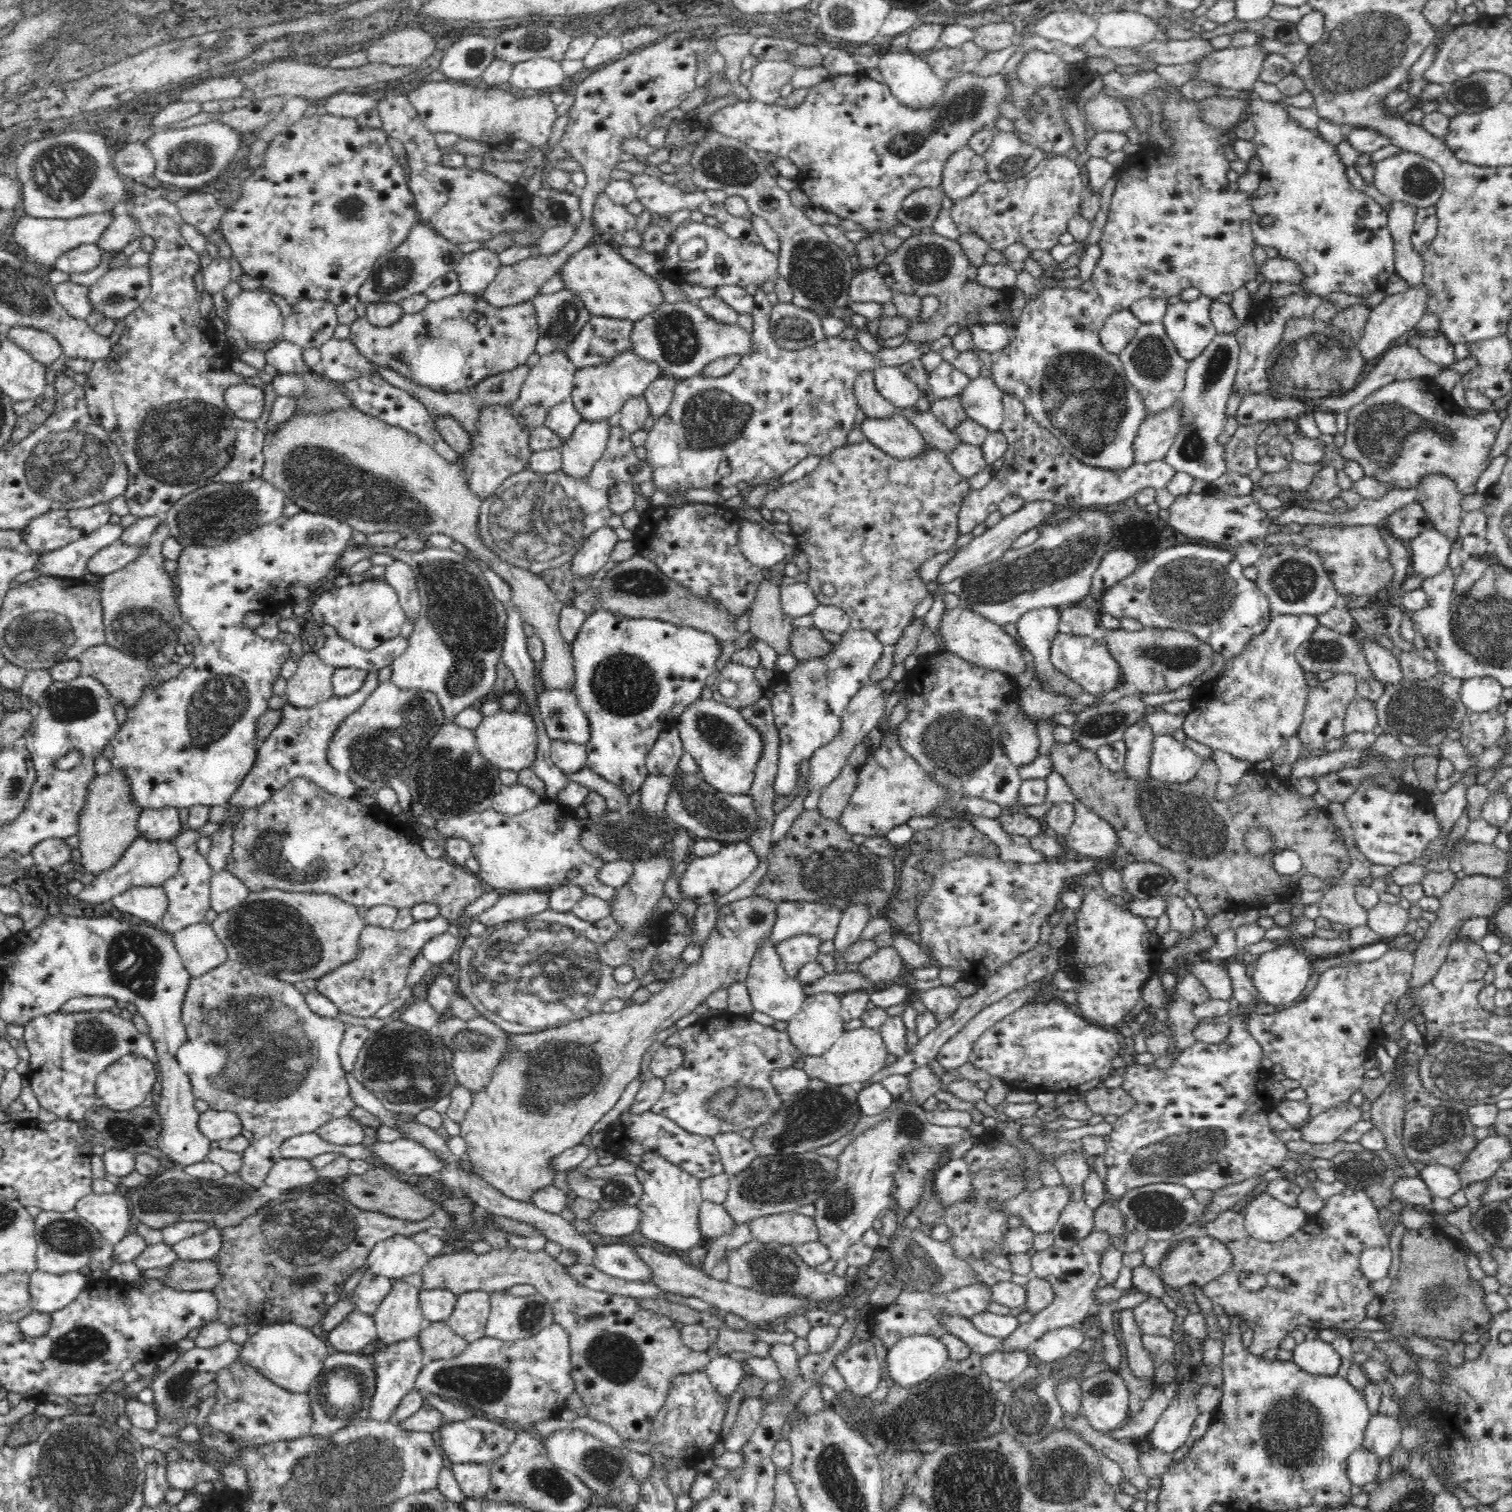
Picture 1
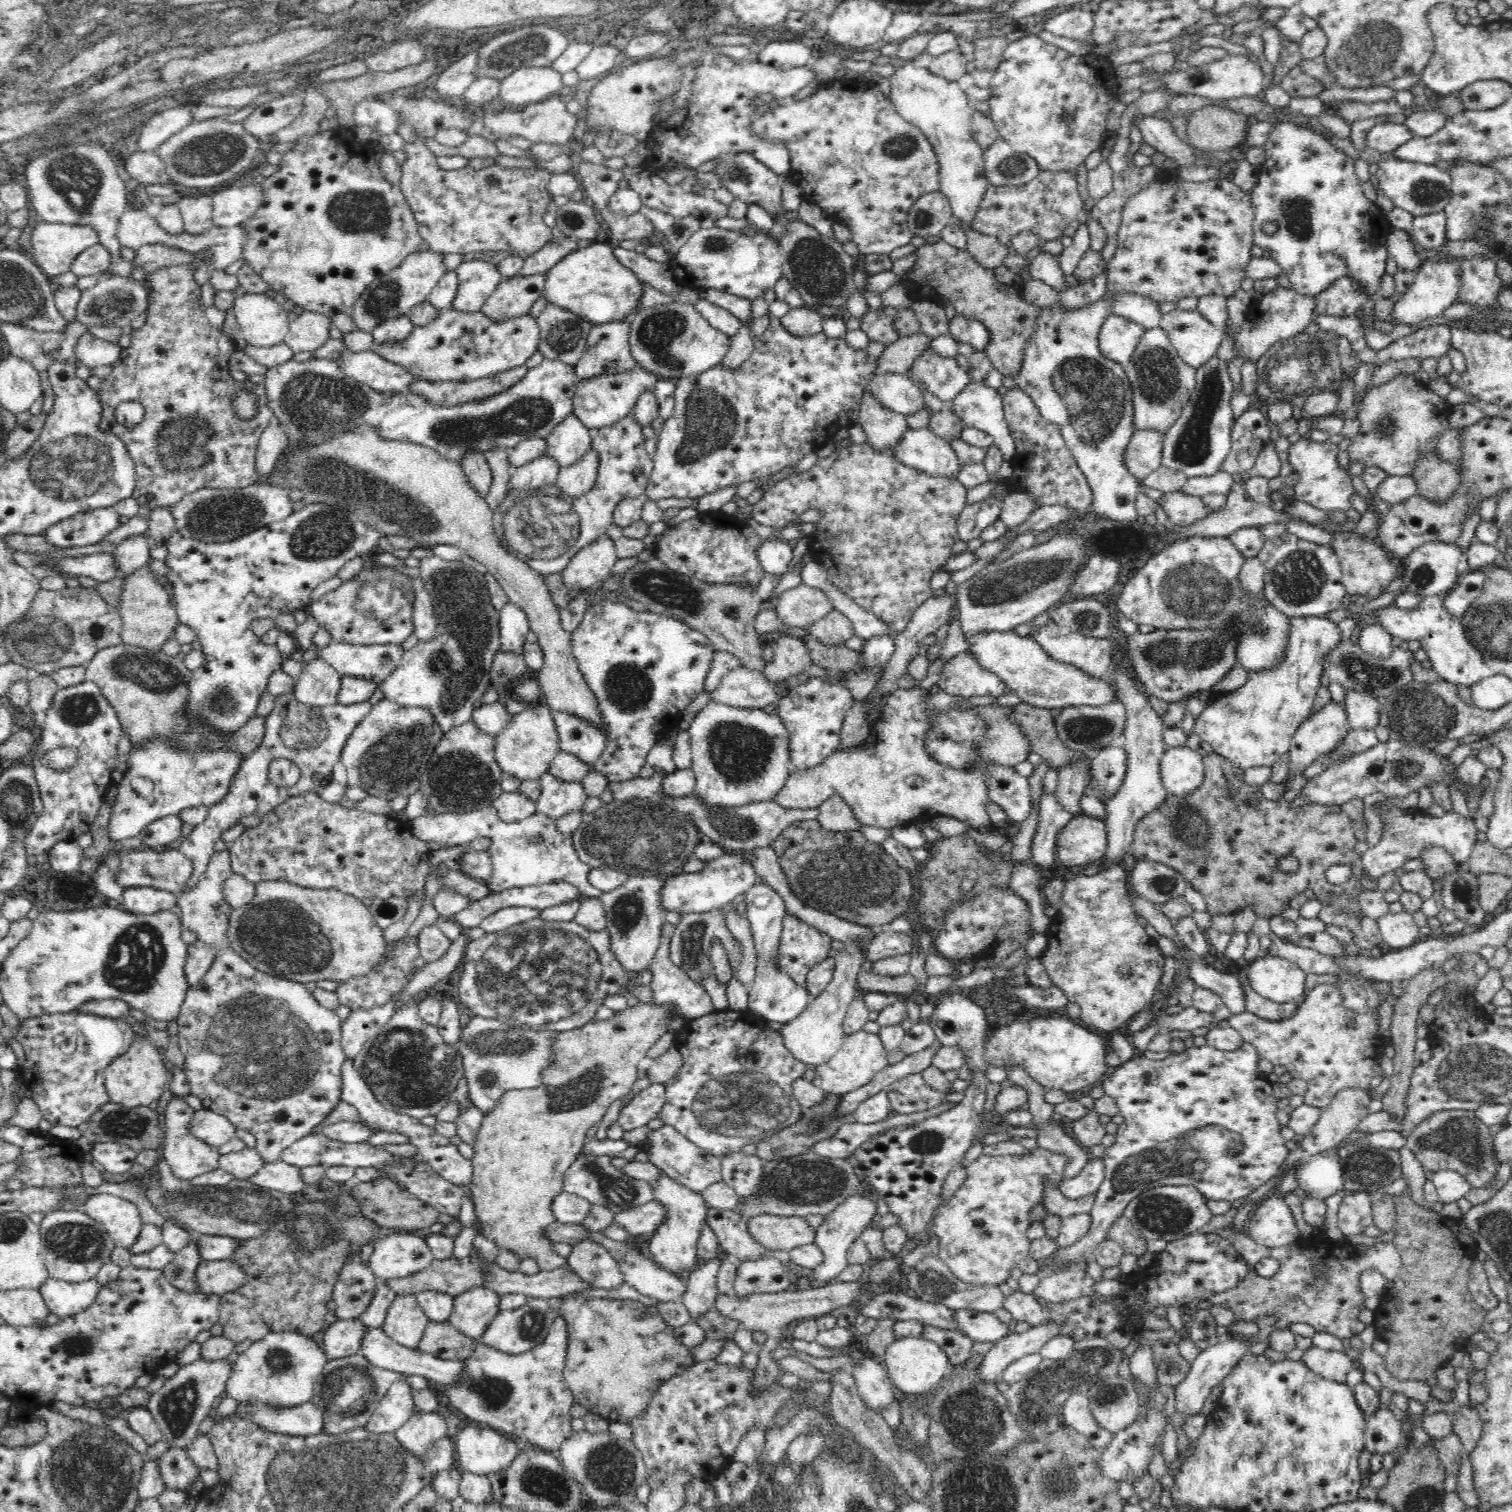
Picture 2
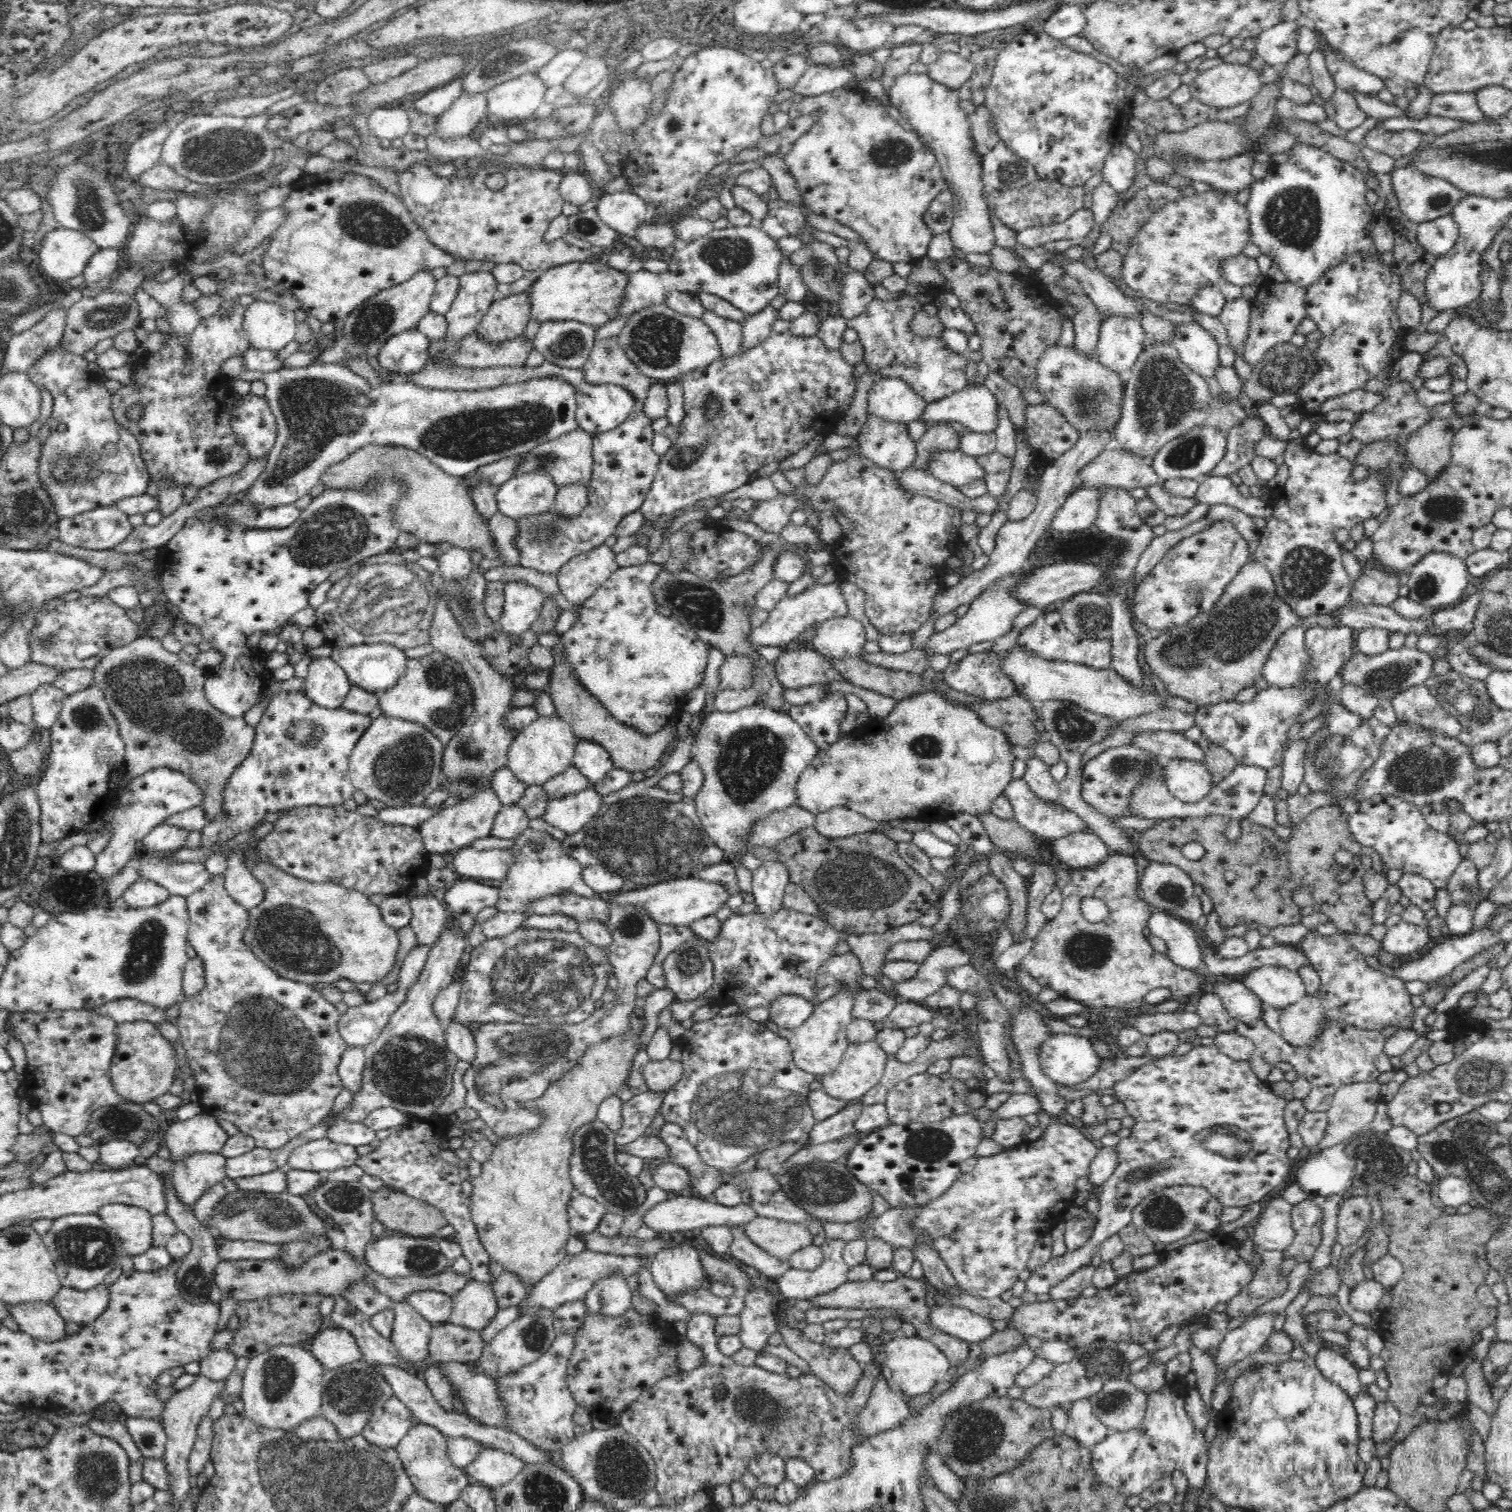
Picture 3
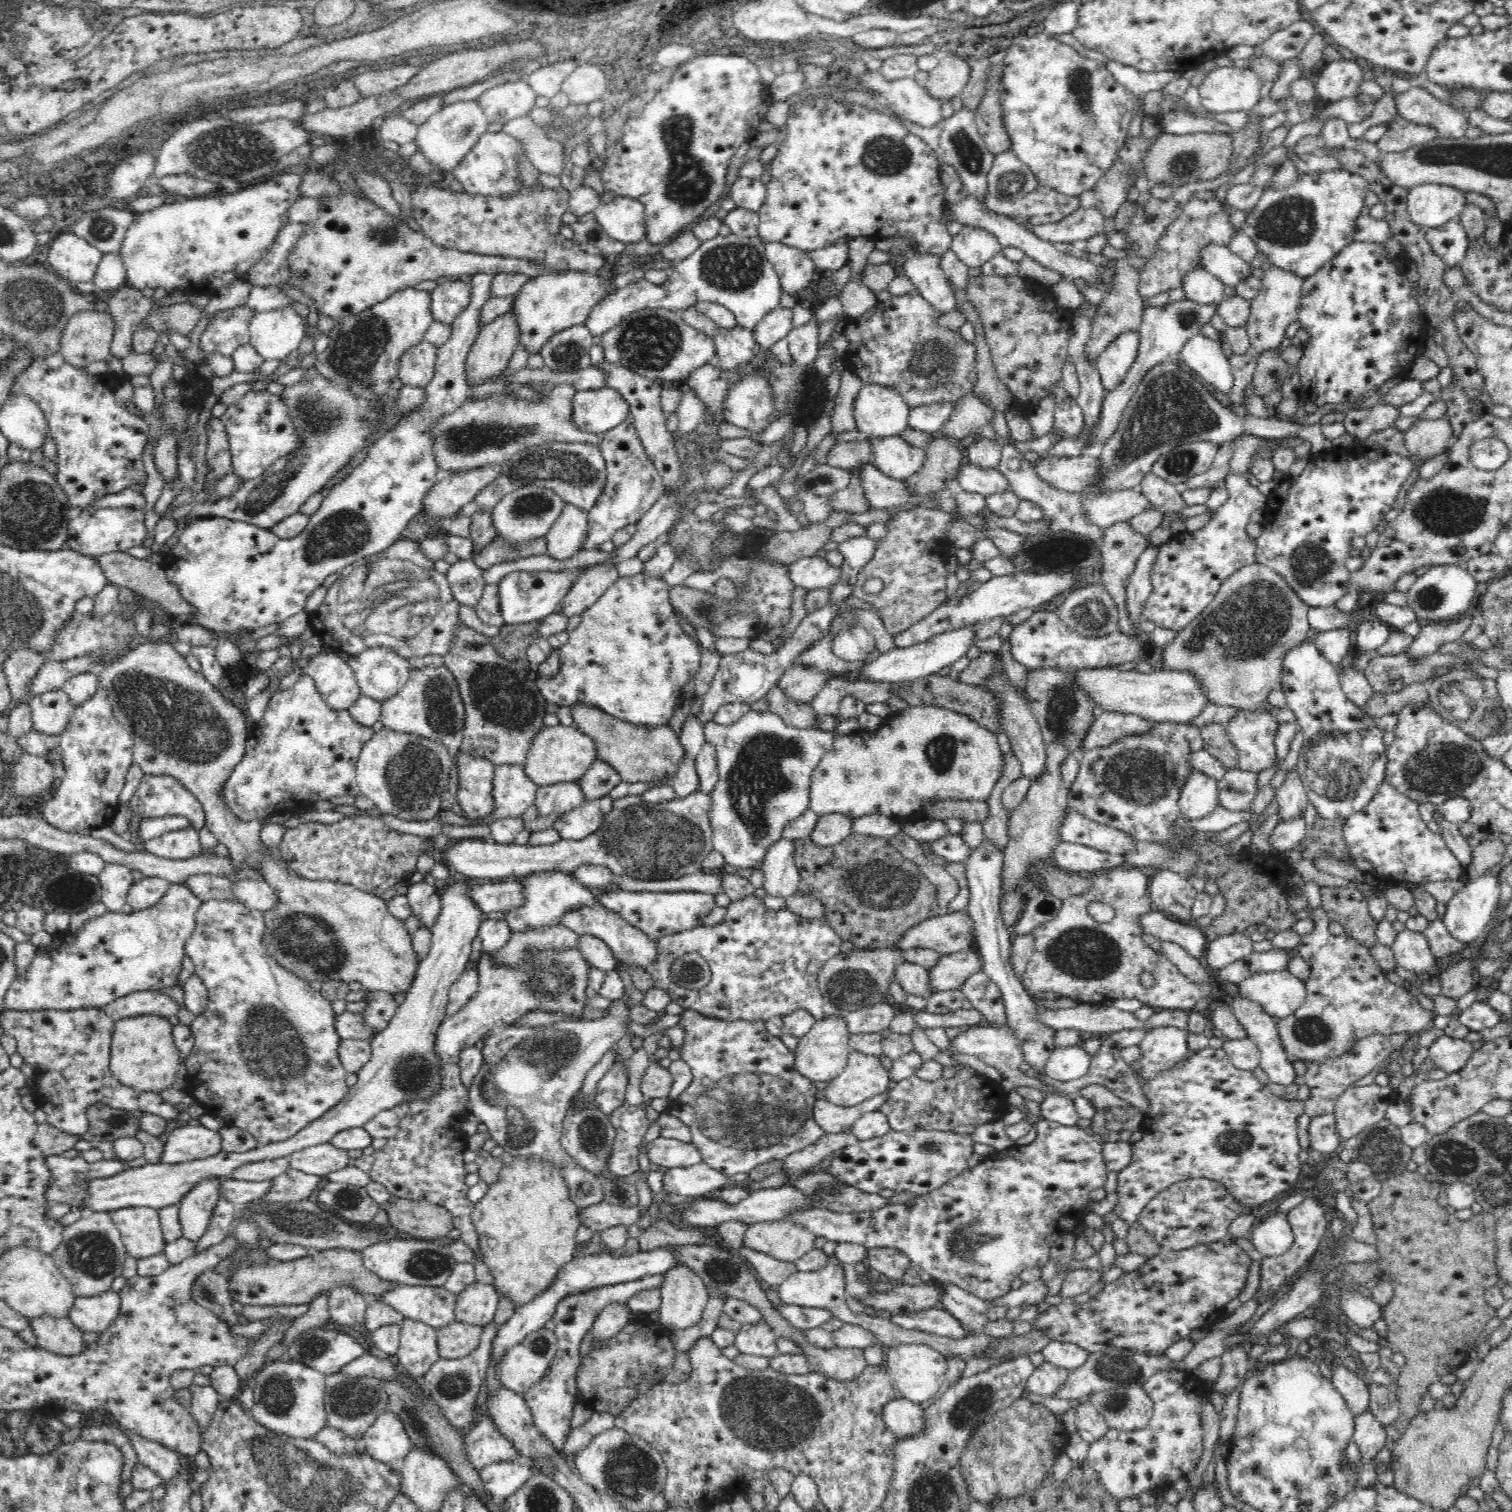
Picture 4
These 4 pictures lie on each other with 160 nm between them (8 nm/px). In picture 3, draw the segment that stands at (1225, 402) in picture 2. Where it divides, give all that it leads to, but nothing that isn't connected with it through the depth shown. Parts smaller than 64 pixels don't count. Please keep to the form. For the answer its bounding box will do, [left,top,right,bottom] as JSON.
[1151,426,1227,481]

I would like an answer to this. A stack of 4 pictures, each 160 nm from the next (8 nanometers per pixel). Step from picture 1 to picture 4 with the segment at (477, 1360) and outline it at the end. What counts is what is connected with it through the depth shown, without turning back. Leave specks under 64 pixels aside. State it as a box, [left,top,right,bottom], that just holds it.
[522,1274,664,1451]

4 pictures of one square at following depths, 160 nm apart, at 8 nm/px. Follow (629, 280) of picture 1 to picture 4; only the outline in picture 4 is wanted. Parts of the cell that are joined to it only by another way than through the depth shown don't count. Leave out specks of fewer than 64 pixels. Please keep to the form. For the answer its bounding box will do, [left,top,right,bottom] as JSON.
[511,270,616,354]

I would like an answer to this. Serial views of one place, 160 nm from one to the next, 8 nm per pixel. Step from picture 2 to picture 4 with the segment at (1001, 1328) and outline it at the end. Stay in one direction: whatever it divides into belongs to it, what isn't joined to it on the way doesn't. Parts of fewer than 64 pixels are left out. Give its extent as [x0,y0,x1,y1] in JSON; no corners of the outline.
[891,1306,968,1339]

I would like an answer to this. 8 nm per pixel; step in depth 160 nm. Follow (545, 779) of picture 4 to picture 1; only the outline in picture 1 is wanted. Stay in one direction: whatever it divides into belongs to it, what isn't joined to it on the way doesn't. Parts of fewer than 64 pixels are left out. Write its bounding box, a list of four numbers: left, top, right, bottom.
[474,710,539,771]

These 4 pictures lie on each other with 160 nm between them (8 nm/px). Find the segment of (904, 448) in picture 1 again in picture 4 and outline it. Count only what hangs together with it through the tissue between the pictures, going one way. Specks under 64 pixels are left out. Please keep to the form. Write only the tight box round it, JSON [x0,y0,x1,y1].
[956,459,1011,497]

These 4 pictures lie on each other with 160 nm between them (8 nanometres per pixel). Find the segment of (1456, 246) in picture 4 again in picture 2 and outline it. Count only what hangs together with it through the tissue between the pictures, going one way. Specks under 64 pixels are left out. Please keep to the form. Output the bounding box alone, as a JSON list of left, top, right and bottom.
[1413,211,1446,252]

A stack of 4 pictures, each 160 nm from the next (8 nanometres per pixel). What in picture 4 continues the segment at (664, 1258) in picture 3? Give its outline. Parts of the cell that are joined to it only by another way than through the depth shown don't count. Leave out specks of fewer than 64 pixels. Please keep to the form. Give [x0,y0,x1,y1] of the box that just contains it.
[659,1263,712,1331]

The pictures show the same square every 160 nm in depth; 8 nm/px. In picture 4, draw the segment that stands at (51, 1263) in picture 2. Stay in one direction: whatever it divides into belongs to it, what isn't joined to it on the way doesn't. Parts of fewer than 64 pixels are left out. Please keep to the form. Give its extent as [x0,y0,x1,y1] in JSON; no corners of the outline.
[51,1212,128,1297]

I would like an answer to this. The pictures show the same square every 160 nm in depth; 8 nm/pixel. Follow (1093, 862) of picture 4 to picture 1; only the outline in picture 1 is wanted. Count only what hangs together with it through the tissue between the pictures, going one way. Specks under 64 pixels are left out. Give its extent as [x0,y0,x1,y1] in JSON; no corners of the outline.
[1060,804,1122,858]

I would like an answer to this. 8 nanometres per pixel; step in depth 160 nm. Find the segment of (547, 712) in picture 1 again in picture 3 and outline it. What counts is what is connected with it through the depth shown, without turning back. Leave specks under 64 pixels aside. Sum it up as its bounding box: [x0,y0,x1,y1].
[573,740,615,784]

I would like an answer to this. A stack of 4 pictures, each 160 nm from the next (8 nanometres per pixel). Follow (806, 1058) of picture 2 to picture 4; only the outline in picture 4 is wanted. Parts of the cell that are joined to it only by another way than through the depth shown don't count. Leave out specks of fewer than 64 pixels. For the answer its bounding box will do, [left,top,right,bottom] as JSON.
[795,1015,850,1083]

